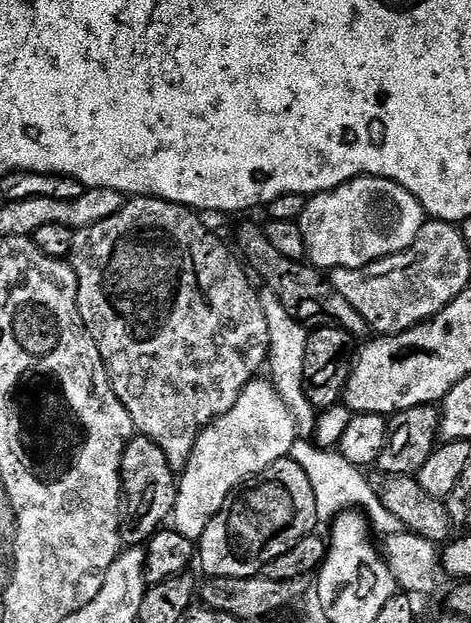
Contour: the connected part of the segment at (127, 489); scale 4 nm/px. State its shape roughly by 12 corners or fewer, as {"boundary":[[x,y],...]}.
{"boundary":[[152,439],[122,460],[122,544],[142,547],[173,518],[179,478]]}

